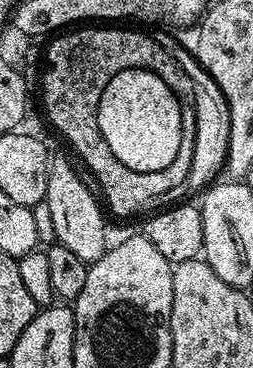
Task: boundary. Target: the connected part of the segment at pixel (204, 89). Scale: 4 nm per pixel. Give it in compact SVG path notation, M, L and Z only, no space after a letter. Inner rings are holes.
M159 34L158 40L170 55L190 75L190 83L194 83L194 95L190 102L195 116L194 155L190 159L190 171L186 183L188 187L202 191L213 184L225 172L230 151L230 103L226 103L226 95L222 95L222 87L214 83L214 79L200 66L195 52L184 45L179 45L170 34ZM212 164L205 173L200 173L200 165Z

